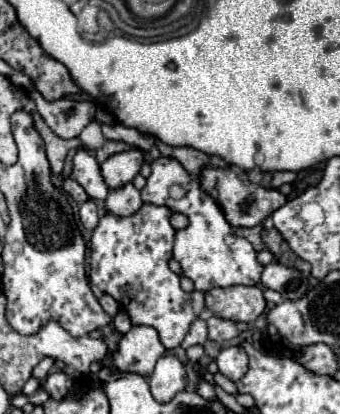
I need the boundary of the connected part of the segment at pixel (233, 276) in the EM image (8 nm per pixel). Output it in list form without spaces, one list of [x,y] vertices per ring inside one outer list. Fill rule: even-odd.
[[[159,157],[151,163],[151,175],[145,189],[141,191],[143,203],[165,205],[171,211],[179,211],[189,217],[185,229],[175,231],[173,259],[179,261],[183,275],[189,277],[197,291],[209,291],[213,287],[231,287],[231,285],[259,285],[263,265],[257,263],[257,253],[251,243],[235,233],[227,223],[223,211],[213,201],[209,193],[201,189],[201,183],[193,179],[179,161],[169,157]]]

